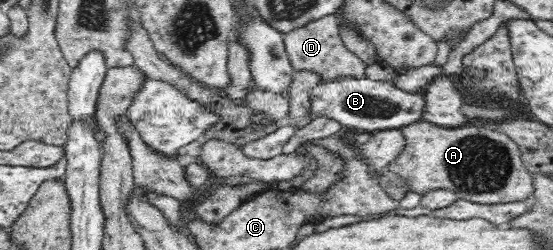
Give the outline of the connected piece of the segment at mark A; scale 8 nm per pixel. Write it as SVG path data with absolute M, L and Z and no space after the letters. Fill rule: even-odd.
M427 121L411 123L400 128L407 138L403 153L386 169L391 169L405 178L408 187L422 196L429 191L454 191L459 199L483 205L499 205L499 203L515 203L532 198L534 192L530 172L523 165L517 144L498 131L491 131L477 125L463 125L459 128L444 128Z

